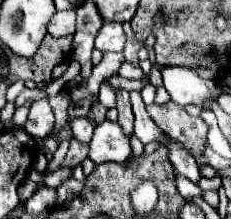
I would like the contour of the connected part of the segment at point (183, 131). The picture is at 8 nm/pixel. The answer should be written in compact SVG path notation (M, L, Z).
M173 101L163 107L151 103L147 105L147 113L169 139L183 143L195 155L199 165L209 165L205 157L205 139L209 127L201 117L191 117L181 105Z

